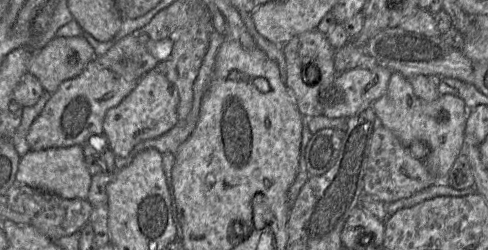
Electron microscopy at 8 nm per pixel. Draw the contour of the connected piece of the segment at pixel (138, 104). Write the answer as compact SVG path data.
M158 68L147 72L128 96L107 111L103 135L108 141L108 148L118 158L126 158L140 142L164 135L178 123L178 102L175 86Z

